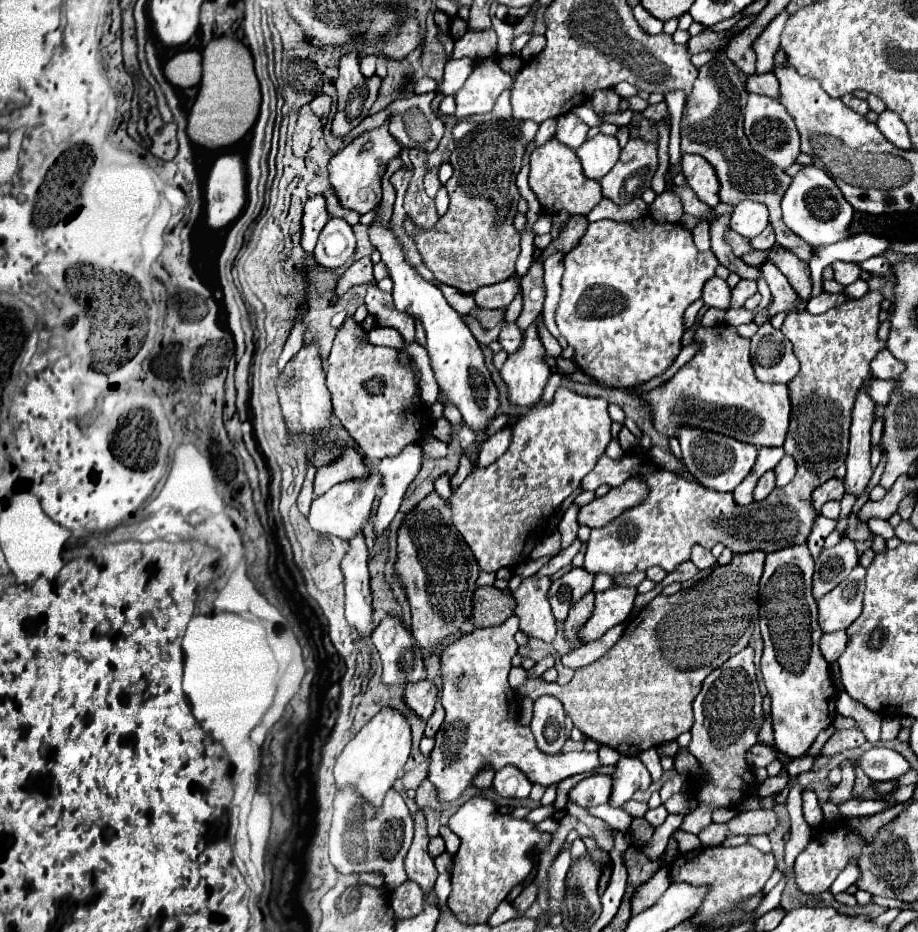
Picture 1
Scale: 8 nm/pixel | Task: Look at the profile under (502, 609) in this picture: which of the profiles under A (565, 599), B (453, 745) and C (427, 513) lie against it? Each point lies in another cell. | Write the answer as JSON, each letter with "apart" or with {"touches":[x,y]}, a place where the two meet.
{"A":"apart","B":{"touches":[495,625]},"C":{"touches":[472,604]}}

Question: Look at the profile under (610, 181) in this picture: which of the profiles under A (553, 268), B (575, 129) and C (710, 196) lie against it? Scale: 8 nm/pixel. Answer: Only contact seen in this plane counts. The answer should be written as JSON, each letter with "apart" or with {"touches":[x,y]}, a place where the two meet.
{"A":"apart","B":"apart","C":"apart"}

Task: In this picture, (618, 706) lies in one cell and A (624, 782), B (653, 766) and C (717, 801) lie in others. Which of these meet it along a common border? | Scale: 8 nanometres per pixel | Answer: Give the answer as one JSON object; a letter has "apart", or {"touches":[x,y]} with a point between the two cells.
{"A":{"touches":[629,756]},"B":{"touches":[646,749]},"C":{"touches":[704,680]}}

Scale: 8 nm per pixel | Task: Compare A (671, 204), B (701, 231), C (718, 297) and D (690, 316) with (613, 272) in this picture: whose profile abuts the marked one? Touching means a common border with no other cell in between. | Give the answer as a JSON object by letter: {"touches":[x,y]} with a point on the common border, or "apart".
{"A":{"touches":[660,223]},"B":{"touches":[696,245]},"C":{"touches":[704,285]},"D":{"touches":[684,312]}}

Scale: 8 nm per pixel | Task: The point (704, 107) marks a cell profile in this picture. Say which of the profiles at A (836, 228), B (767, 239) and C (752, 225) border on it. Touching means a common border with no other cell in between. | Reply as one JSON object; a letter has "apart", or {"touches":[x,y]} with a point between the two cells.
{"A":{"touches":[784,221]},"B":{"touches":[774,232]},"C":{"touches":[757,202]}}

